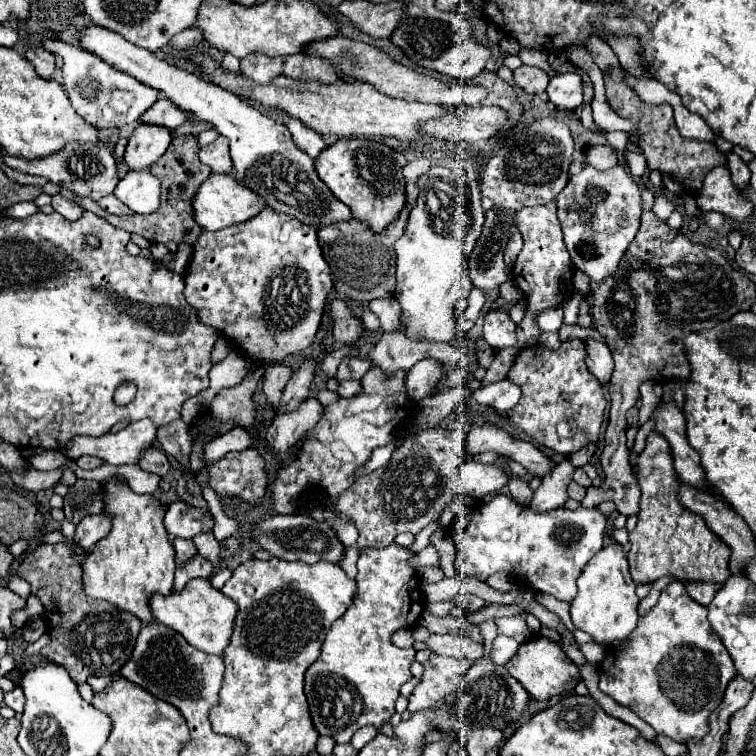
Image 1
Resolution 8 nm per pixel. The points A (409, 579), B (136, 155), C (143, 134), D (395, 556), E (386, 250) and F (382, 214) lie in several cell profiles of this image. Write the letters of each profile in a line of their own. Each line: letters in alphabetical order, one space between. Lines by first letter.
A D
B C
E
F

